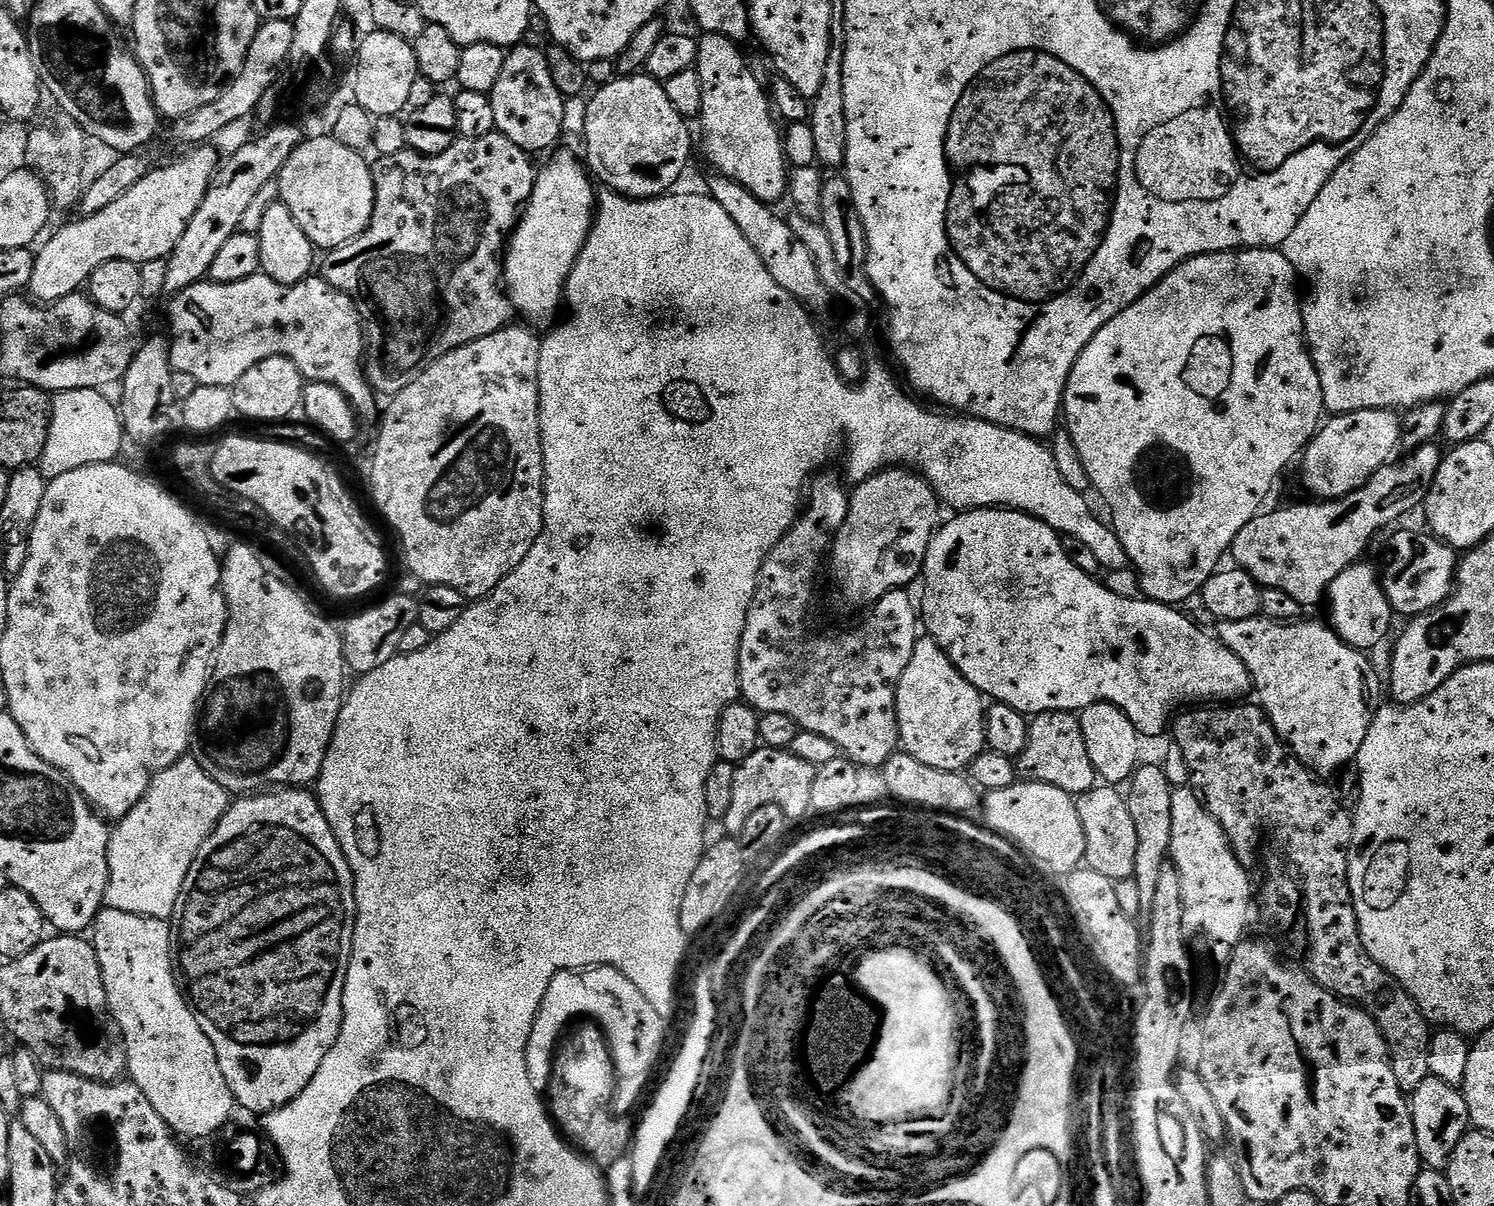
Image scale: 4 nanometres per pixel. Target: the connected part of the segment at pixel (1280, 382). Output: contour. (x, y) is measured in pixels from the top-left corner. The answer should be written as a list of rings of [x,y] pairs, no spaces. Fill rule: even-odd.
[[[1246,248],[1231,252],[1211,252],[1205,256],[1196,256],[1193,260],[1180,264],[1173,272],[1168,273],[1160,283],[1153,286],[1146,295],[1138,298],[1126,310],[1122,310],[1122,314],[1118,314],[1110,322],[1106,322],[1106,326],[1102,326],[1102,330],[1098,330],[1098,334],[1094,334],[1092,341],[1082,350],[1078,362],[1074,362],[1068,385],[1064,391],[1064,402],[1062,405],[1063,423],[1068,423],[1068,432],[1072,435],[1072,444],[1076,447],[1077,454],[1080,455],[1080,464],[1084,467],[1084,472],[1088,475],[1089,482],[1108,499],[1108,504],[1112,507],[1113,518],[1120,520],[1121,525],[1119,524],[1118,528],[1120,538],[1126,546],[1126,554],[1131,567],[1133,569],[1136,567],[1136,572],[1140,575],[1140,588],[1144,591],[1141,593],[1147,599],[1155,600],[1157,604],[1180,606],[1183,600],[1190,599],[1195,592],[1197,595],[1203,589],[1206,581],[1221,567],[1220,559],[1223,556],[1227,557],[1229,555],[1238,530],[1242,530],[1242,526],[1246,526],[1246,522],[1250,522],[1255,516],[1261,515],[1262,509],[1265,507],[1265,505],[1263,506],[1264,499],[1271,494],[1272,487],[1276,484],[1276,479],[1287,470],[1288,463],[1292,459],[1295,461],[1303,453],[1304,449],[1308,447],[1308,443],[1312,441],[1313,436],[1316,435],[1322,423],[1322,417],[1325,415],[1323,412],[1326,394],[1322,390],[1322,382],[1318,378],[1318,370],[1316,369],[1315,362],[1312,361],[1312,354],[1304,334],[1302,292],[1301,289],[1300,292],[1296,289],[1296,284],[1298,285],[1296,267],[1284,257],[1283,251],[1274,248]]]

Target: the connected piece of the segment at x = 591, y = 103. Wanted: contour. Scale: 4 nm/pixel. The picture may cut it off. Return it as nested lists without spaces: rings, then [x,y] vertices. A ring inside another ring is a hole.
[[[635,74],[615,78],[597,87],[594,92],[588,100],[586,128],[582,137],[583,143],[588,143],[586,164],[591,175],[597,181],[600,179],[605,189],[634,200],[653,200],[656,196],[669,195],[688,168],[688,159],[692,156],[692,136],[688,133],[689,121],[672,105],[664,84],[653,76]]]

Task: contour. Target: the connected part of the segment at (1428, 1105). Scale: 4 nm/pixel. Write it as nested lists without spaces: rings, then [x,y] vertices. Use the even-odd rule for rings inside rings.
[[[1428,1075],[1426,1082],[1419,1084],[1415,1092],[1411,1093],[1410,1103],[1412,1105],[1414,1134],[1418,1142],[1421,1161],[1429,1168],[1447,1169],[1448,1163],[1456,1152],[1456,1147],[1470,1131],[1468,1103],[1463,1091],[1434,1075]]]

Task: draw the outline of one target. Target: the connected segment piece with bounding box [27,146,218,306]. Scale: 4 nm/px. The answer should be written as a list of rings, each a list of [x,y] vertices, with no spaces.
[[[200,146],[189,152],[192,153],[177,164],[168,164],[165,168],[153,167],[131,190],[126,190],[118,202],[106,206],[106,210],[98,210],[98,214],[93,216],[76,218],[73,224],[58,229],[48,241],[45,239],[36,252],[34,274],[27,286],[31,299],[47,306],[67,296],[75,296],[87,285],[94,270],[111,260],[125,260],[143,266],[152,260],[163,260],[171,256],[174,246],[178,246],[178,238],[182,238],[190,218],[194,218],[202,198],[212,184],[212,177],[218,171],[218,159],[216,160],[212,146]]]

